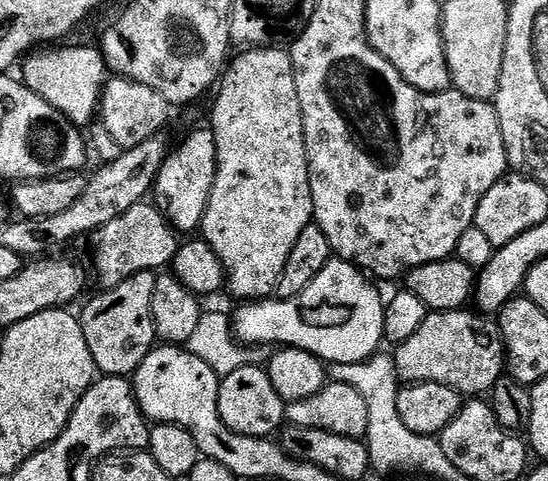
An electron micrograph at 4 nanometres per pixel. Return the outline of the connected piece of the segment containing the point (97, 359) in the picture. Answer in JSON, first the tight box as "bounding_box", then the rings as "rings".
{"bounding_box":[81,271,156,376],"rings":[[[146,271],[121,281],[121,285],[100,290],[87,303],[81,314],[85,345],[93,353],[95,370],[100,376],[134,376],[135,370],[145,361],[145,357],[156,346],[153,325],[153,285],[156,272]]]}

